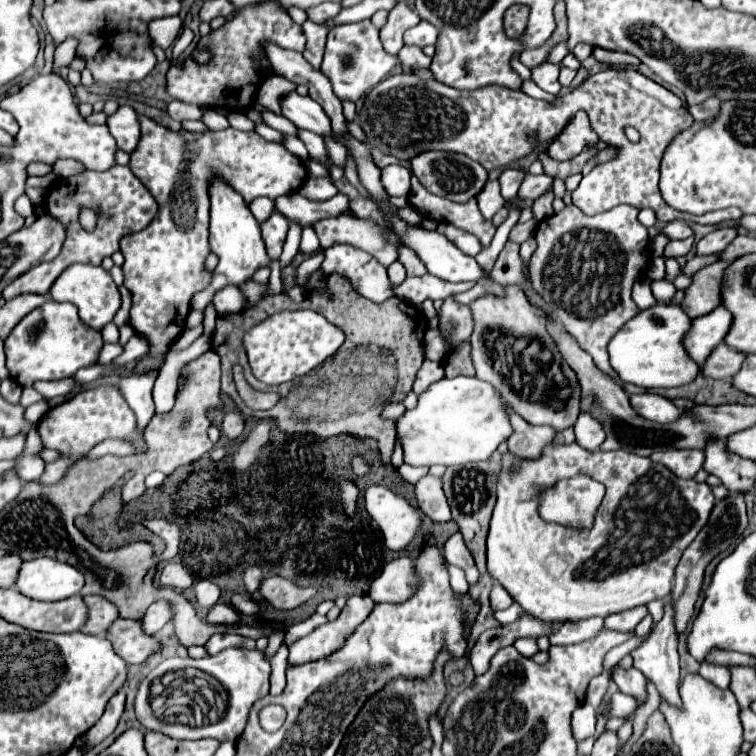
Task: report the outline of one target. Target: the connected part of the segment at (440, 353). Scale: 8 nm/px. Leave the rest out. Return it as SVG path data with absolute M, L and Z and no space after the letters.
M439 315L430 319L428 324L424 337L426 359L439 362L444 359L448 349L448 343L438 328Z

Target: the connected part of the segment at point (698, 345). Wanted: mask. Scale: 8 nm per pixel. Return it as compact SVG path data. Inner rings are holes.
M718 306L712 314L696 318L692 322L692 330L688 332L688 336L684 340L684 346L686 346L688 354L698 364L704 364L708 354L712 354L712 350L728 334L730 324L732 324L732 314L724 306Z

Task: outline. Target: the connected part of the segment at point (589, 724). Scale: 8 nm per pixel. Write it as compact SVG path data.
M582 704L574 714L572 714L572 732L574 738L580 742L588 736L594 734L594 726L596 726L596 710L590 704Z

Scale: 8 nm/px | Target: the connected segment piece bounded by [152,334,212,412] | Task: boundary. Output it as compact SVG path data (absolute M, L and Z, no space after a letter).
M202 334L192 346L188 346L186 350L174 350L166 356L166 362L154 382L154 404L156 404L156 412L168 412L174 406L176 400L176 390L178 390L178 376L180 370L186 362L194 360L196 356L208 352L210 346L210 336Z

